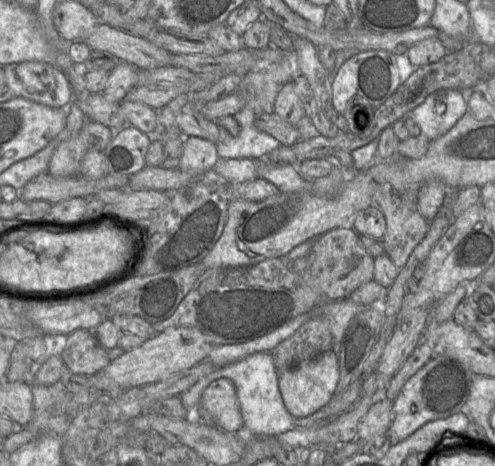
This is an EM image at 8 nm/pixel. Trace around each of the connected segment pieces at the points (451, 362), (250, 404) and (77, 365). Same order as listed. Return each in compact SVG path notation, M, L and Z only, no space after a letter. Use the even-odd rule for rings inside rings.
M447 356L431 357L408 379L393 401L389 438L399 443L426 423L448 418L461 411L469 395L472 375L464 365L455 359Z
M259 352L236 362L219 367L202 377L196 384L180 395L185 407L192 412L200 403L202 392L211 382L220 378L231 380L236 388L239 408L247 432L257 436L277 437L294 427L295 418L286 409L280 390L279 373L270 352Z
M92 330L68 335L61 358L73 374L83 376L101 373L111 362L108 350L99 344Z

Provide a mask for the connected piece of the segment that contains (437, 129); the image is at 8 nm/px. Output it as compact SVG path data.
M445 89L443 92L433 92L405 117L411 118L420 128L420 135L428 141L432 141L448 132L457 121L469 111L465 94L459 89Z

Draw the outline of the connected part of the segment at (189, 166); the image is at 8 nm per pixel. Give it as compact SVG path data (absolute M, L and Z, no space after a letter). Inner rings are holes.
M186 137L177 168L200 177L213 169L218 160L217 143L199 137Z

